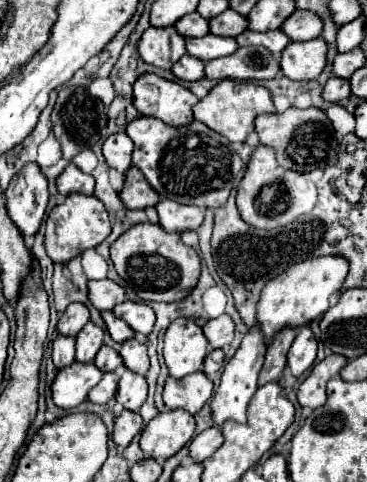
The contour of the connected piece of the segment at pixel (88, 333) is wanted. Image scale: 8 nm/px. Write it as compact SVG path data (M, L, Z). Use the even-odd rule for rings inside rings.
M90 321L76 335L76 361L78 363L92 363L98 349L102 347L102 337L104 337L104 331Z

